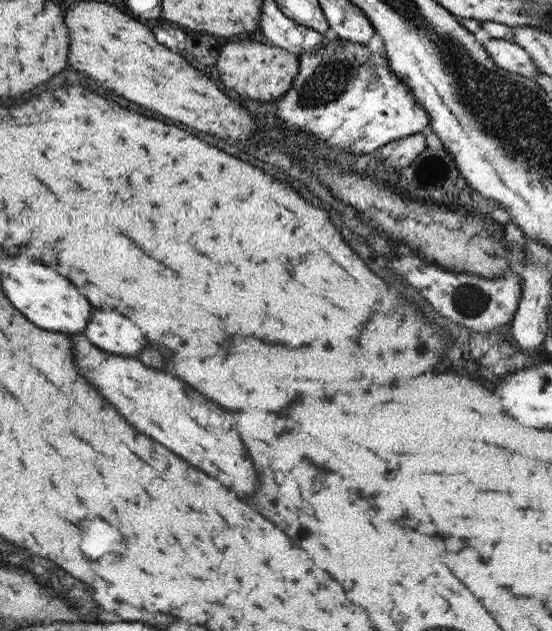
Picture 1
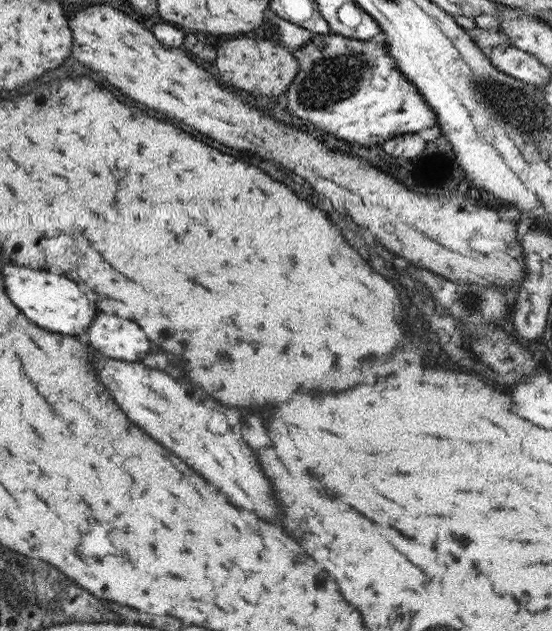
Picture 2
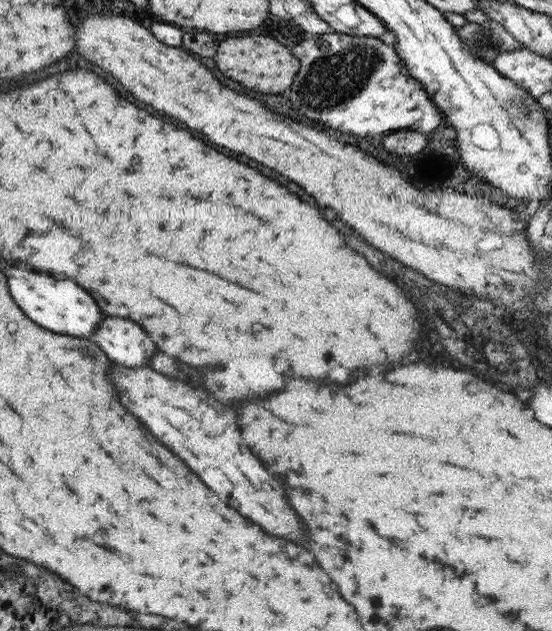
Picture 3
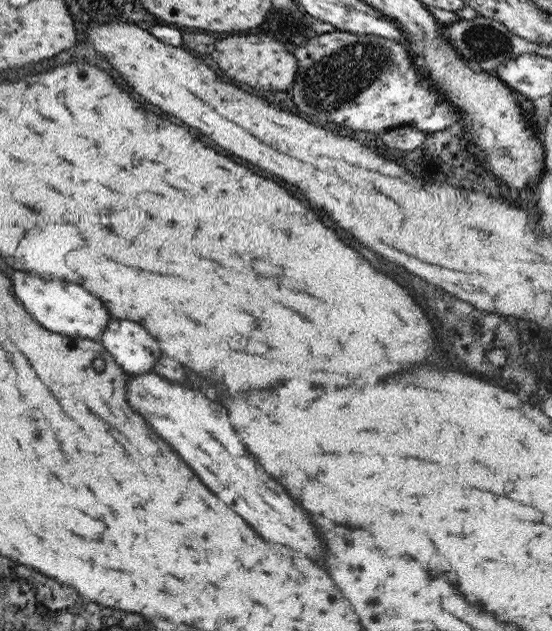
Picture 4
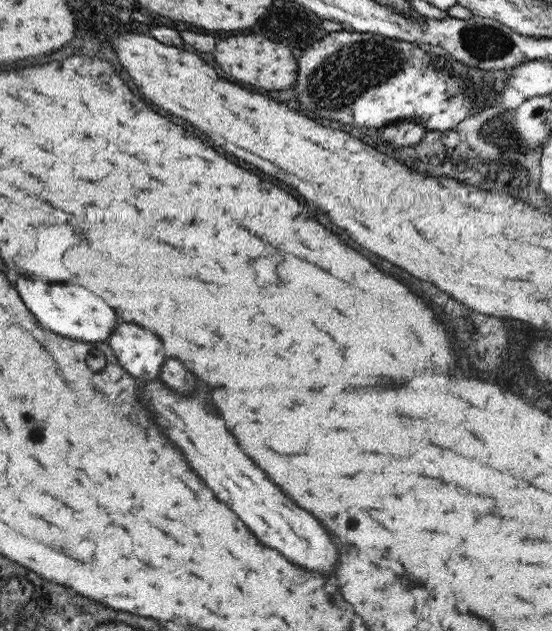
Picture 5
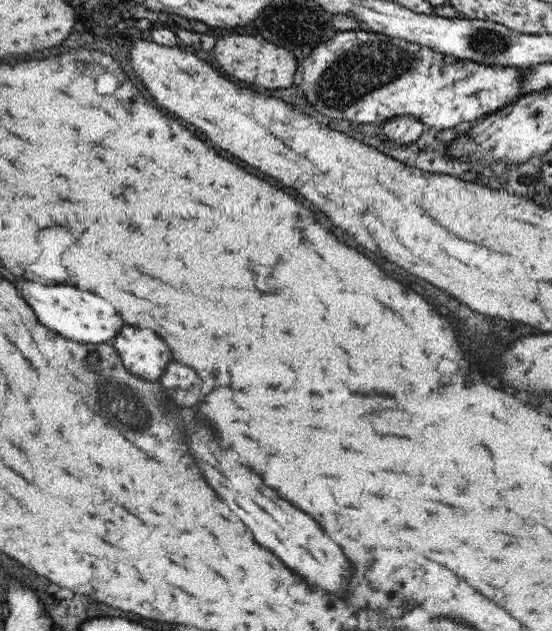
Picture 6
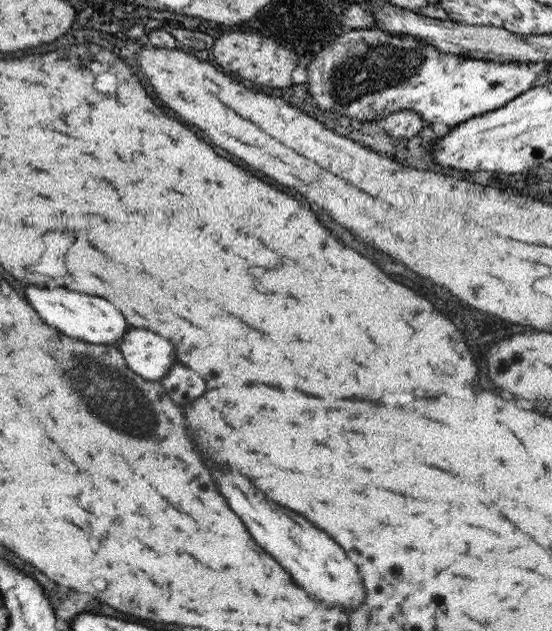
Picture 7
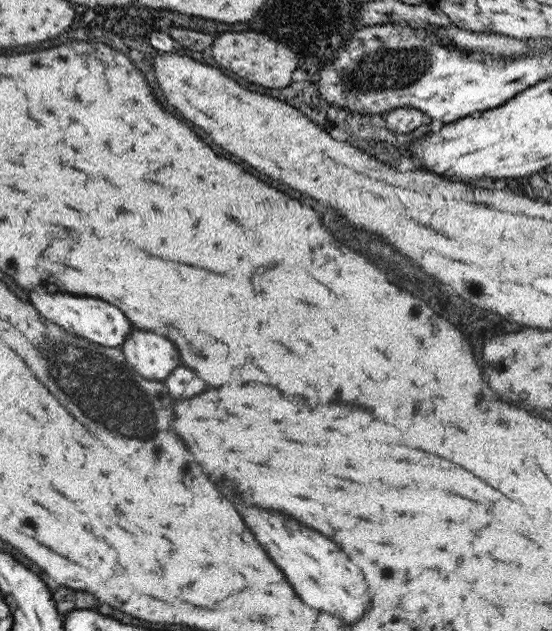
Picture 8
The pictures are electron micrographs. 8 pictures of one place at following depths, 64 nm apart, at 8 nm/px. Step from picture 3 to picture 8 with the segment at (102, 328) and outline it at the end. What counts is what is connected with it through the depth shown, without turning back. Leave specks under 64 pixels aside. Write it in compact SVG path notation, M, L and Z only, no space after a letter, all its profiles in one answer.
M131 332L121 344L125 362L150 381L167 377L167 372L179 364L175 346L151 332Z

